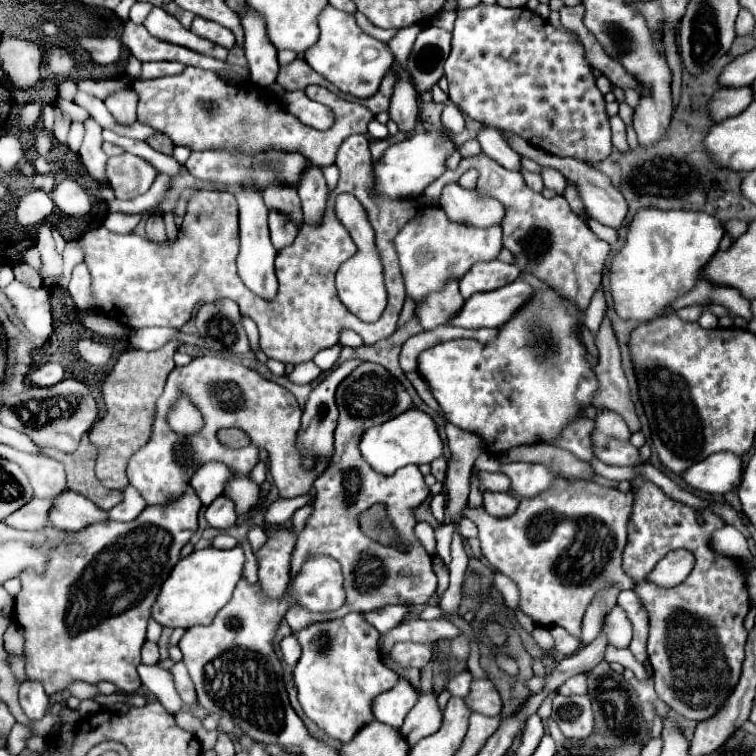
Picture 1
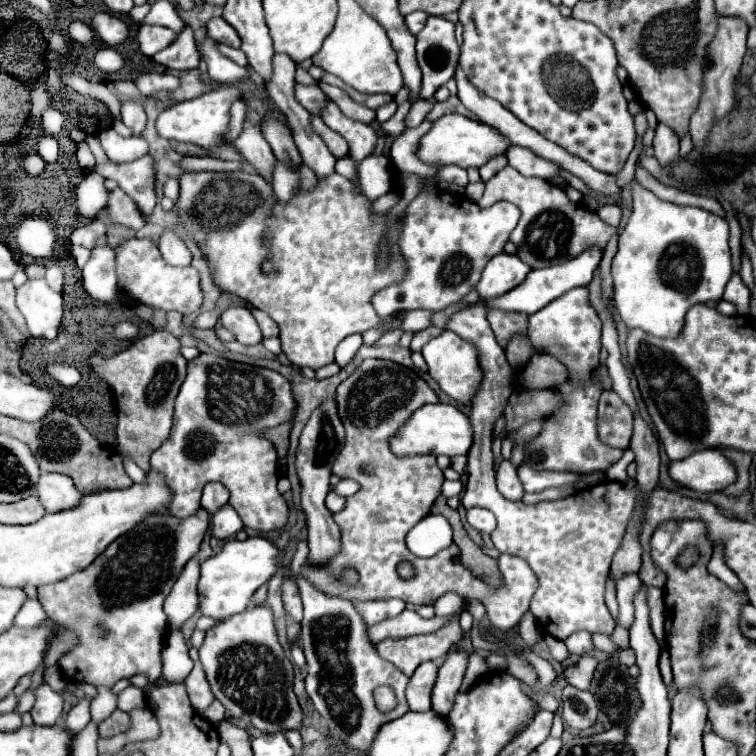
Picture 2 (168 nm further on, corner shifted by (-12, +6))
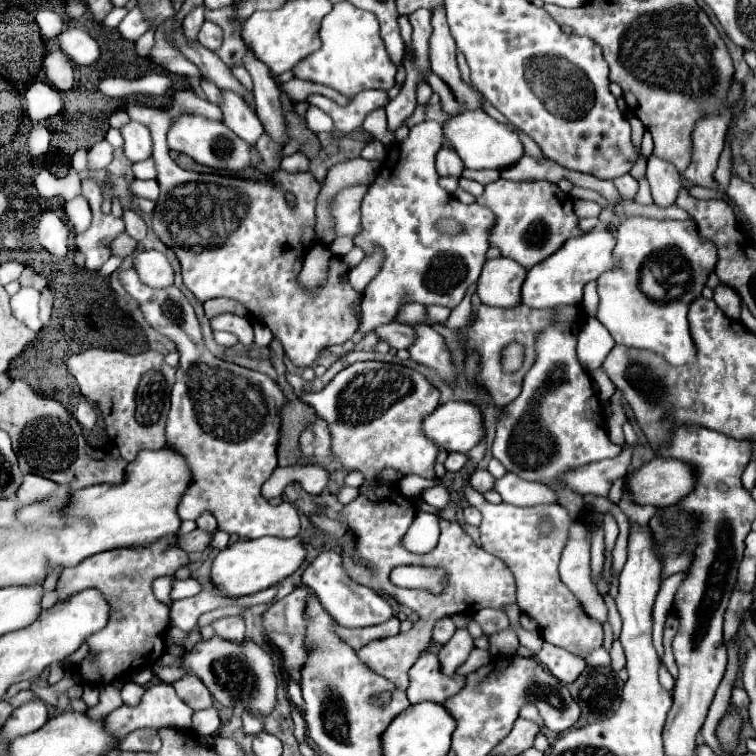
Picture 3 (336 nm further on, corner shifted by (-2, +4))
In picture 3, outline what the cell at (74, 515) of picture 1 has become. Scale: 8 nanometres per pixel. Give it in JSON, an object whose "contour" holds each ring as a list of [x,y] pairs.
{"contour":[[[24,474],[24,482],[18,488],[18,502],[28,504],[32,500],[44,500],[56,490],[56,482],[50,482],[48,478],[36,476],[36,474]]]}

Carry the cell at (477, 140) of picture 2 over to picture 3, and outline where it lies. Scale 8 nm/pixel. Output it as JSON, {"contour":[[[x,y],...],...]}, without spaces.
{"contour":[[[464,110],[462,114],[450,118],[444,124],[444,140],[454,146],[466,168],[480,170],[480,168],[494,168],[504,170],[506,166],[512,166],[522,158],[524,144],[520,142],[518,130],[496,122],[492,116],[488,116],[484,110]]]}

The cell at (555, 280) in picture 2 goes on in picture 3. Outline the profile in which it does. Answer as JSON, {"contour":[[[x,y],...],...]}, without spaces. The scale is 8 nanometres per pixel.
{"contour":[[[598,226],[578,238],[566,240],[560,250],[528,270],[522,286],[522,304],[530,308],[556,308],[556,306],[576,306],[582,302],[582,290],[588,282],[600,278],[606,270],[614,270],[618,260],[614,258],[616,232],[606,226]]]}

